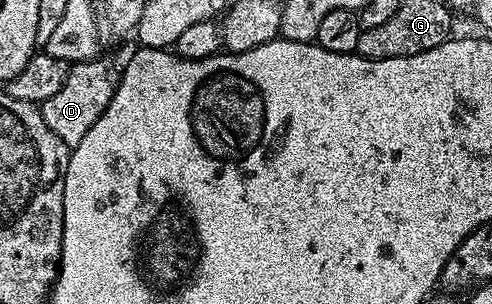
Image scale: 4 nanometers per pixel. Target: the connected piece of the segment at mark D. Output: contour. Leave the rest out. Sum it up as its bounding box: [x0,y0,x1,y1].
[39,58,119,145]

